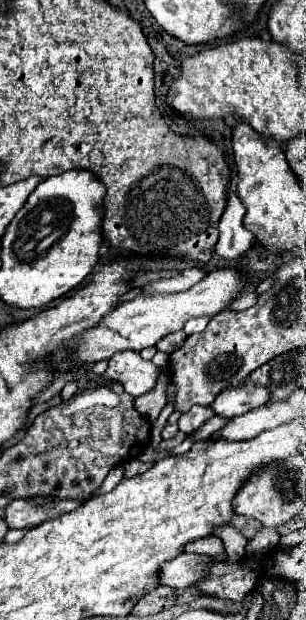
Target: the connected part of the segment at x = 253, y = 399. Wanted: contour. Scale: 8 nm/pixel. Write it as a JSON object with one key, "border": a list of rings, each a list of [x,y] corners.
{"border":[[[247,379],[239,387],[229,387],[229,389],[221,391],[211,407],[215,409],[217,415],[237,417],[255,407],[265,405],[267,401],[269,401],[269,391]]]}

